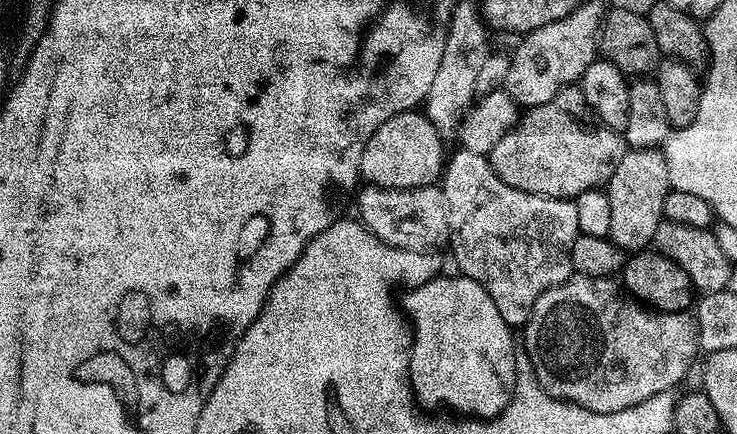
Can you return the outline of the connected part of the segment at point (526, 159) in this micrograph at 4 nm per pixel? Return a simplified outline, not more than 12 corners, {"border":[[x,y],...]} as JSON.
{"border":[[579,86],[487,153],[514,190],[572,200],[626,151]]}

